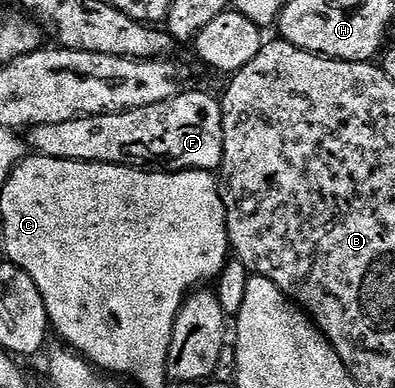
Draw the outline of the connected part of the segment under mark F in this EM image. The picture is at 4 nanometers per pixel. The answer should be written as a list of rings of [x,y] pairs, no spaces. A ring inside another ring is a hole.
[[[185,90],[166,102],[158,102],[145,108],[131,108],[128,112],[106,112],[103,116],[79,116],[70,122],[37,124],[26,136],[26,144],[37,156],[49,156],[59,160],[77,160],[87,164],[127,164],[145,170],[165,172],[215,173],[224,163],[224,135],[222,134],[222,110],[214,95]]]

